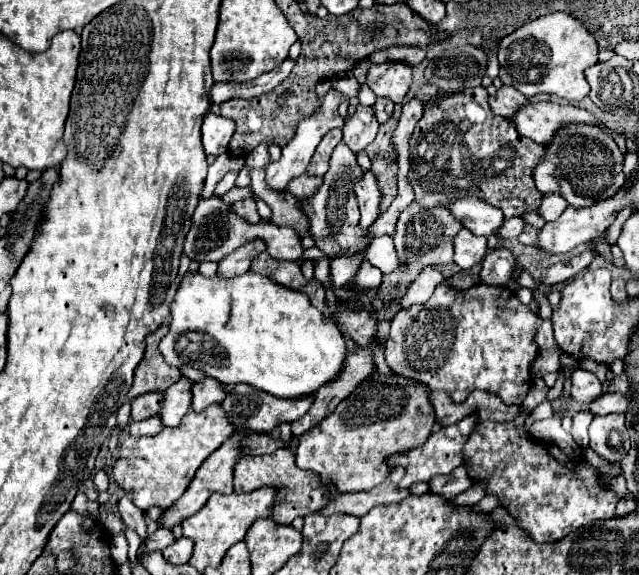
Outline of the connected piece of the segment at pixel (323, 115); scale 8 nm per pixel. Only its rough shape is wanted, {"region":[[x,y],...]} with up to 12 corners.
{"region":[[337,89],[299,123],[281,159],[267,165],[267,185],[285,191],[303,175],[327,131],[343,127],[347,101]]}

